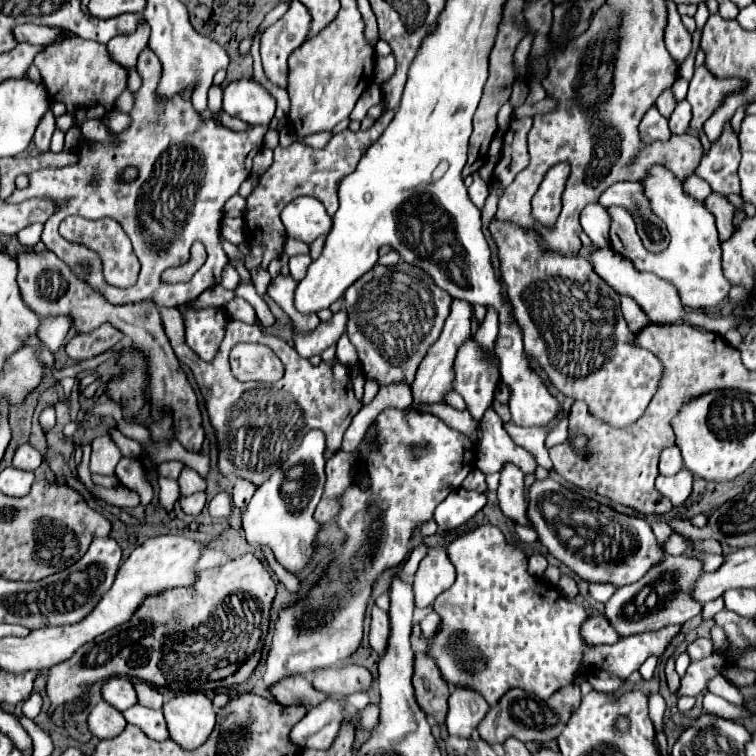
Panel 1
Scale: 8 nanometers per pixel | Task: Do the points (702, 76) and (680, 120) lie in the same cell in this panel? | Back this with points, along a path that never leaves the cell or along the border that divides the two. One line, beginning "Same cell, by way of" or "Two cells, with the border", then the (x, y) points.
Two cells, with the border (686, 99), (690, 103), (692, 111), (692, 121), (690, 122), (691, 126), (689, 129), (689, 133)

